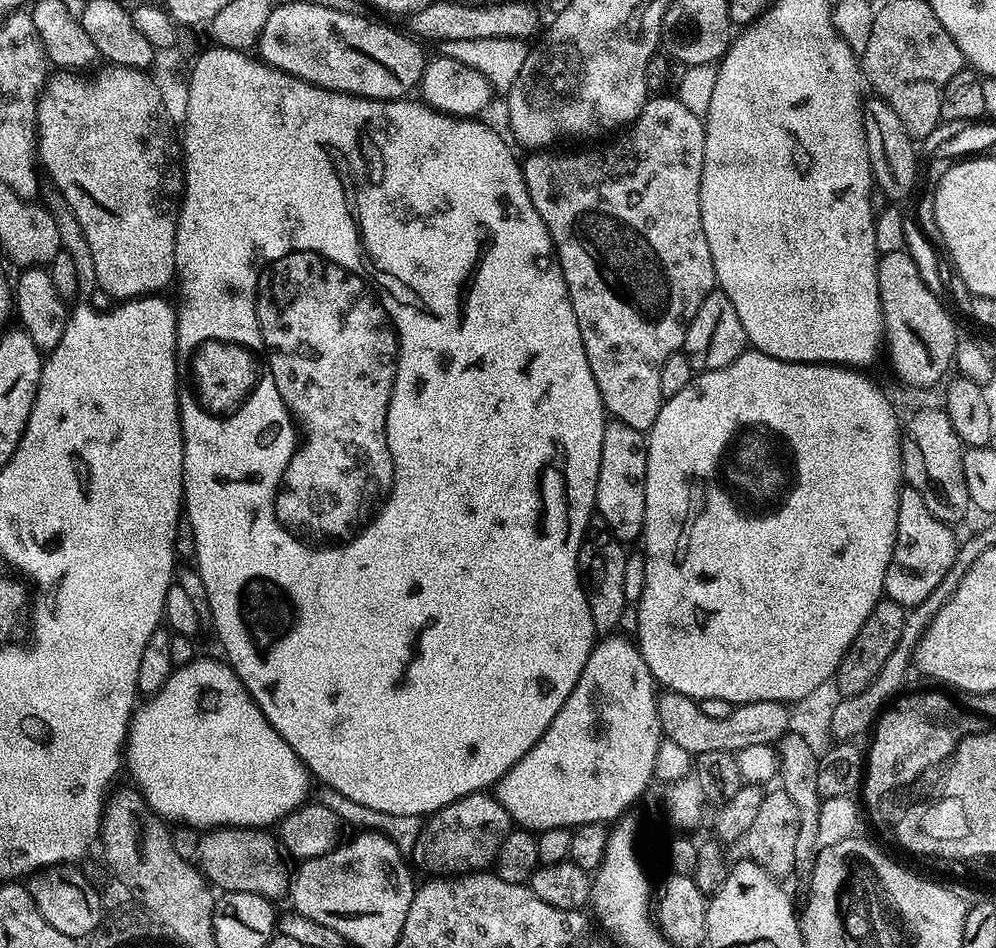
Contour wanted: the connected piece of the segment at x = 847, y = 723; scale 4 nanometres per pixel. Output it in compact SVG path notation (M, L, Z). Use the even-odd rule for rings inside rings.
M950 566L950 570L946 570L946 578L942 578L942 582L938 582L938 586L934 586L934 590L930 590L930 595L922 598L922 602L918 602L918 606L905 611L902 638L898 642L894 654L890 654L886 666L882 666L878 678L874 678L874 682L870 682L870 686L866 686L866 690L862 694L845 696L840 699L838 706L835 707L829 726L830 736L833 741L855 741L857 739L855 736L862 735L869 727L868 732L877 723L882 709L900 692L898 690L903 686L904 679L908 676L908 668L910 672L910 665L914 660L914 649L917 640L924 633L930 621L936 616L938 610L956 593L958 586L962 582L962 578L966 578L966 574L967 572L960 572L960 568Z

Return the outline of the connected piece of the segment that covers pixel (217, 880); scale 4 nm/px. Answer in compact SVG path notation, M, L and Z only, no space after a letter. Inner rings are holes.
M229 827L205 831L200 837L198 864L208 884L220 887L221 893L258 894L273 902L279 902L283 896L285 899L290 892L290 868L288 872L277 837L268 832L271 831L264 828Z

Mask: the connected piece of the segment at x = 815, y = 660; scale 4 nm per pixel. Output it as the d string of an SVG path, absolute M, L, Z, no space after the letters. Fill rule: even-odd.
M745 350L745 351L744 351L744 353L742 353L742 354L741 354L741 356L739 356L739 357L738 357L738 358L734 358L734 362L733 362L733 363L732 363L732 364L731 364L731 365L730 365L730 366L722 366L722 367L721 367L721 368L719 368L719 369L718 369L718 370L710 370L710 371L709 371L709 372L701 372L701 373L699 373L699 374L696 374L696 375L693 375L693 378L692 378L692 381L691 381L691 382L690 382L690 386L686 386L686 390L678 390L678 394L674 394L674 395L673 395L673 396L670 396L670 397L667 397L667 399L665 399L665 402L664 402L664 405L663 405L663 406L662 406L662 410L661 410L661 411L660 411L660 413L659 413L659 414L658 414L658 418L657 418L657 419L656 419L656 421L655 421L655 422L654 422L654 426L653 426L653 427L652 427L652 430L651 430L651 432L649 432L649 433L647 433L647 436L646 436L646 439L647 439L647 441L648 441L648 461L647 461L647 462L646 462L646 518L645 518L645 519L644 519L644 530L643 530L643 533L642 533L642 551L643 551L643 554L644 554L644 561L645 561L645 562L646 562L646 586L645 586L645 587L644 587L644 589L643 589L643 590L642 590L642 594L641 594L641 595L640 595L640 598L639 598L639 601L638 601L638 607L640 607L640 609L638 609L638 610L637 610L637 612L636 612L636 636L635 636L635 635L634 635L634 640L635 640L635 643L636 643L636 644L637 644L637 645L638 645L638 647L639 647L639 650L640 650L640 653L641 653L641 654L642 654L642 658L643 658L643 659L644 659L644 661L645 661L645 662L646 662L646 666L647 666L647 667L648 667L648 669L650 669L650 671L651 671L651 672L652 672L652 679L653 679L653 681L655 681L655 683L656 683L656 684L657 684L657 685L660 685L660 686L663 686L663 687L664 687L664 688L665 688L665 689L667 689L667 691L669 691L669 692L677 692L677 693L678 693L678 694L686 694L686 695L687 695L687 696L689 696L689 698L691 698L691 700L695 700L695 701L697 701L697 702L699 702L699 701L702 701L702 700L705 700L705 699L706 699L706 698L722 698L722 699L723 699L723 700L725 700L725 701L726 701L726 702L730 702L730 703L731 703L731 704L733 704L733 706L739 706L739 705L741 705L741 704L753 704L753 703L754 703L754 702L758 702L758 701L759 701L759 700L778 700L778 701L781 701L781 702L797 702L797 701L800 701L800 700L801 700L801 699L802 699L802 698L805 698L805 696L806 696L806 694L810 694L810 692L811 692L811 691L812 691L812 690L815 690L815 689L817 689L817 687L818 687L818 686L821 686L821 684L823 684L823 683L826 683L826 682L828 682L828 681L831 681L831 680L832 680L832 679L833 679L833 677L835 677L835 674L836 674L836 668L837 668L837 667L838 667L838 666L839 666L839 665L840 665L840 663L841 663L841 662L842 662L842 658L843 658L843 657L844 657L844 655L845 655L845 654L847 654L847 652L848 652L848 648L849 648L849 646L851 646L851 645L852 645L852 643L853 643L853 642L854 642L854 638L858 638L858 630L862 630L862 626L863 626L863 625L864 625L864 623L865 623L865 622L866 622L866 618L870 618L870 614L871 614L871 613L872 613L872 611L873 611L873 610L874 610L874 606L875 606L875 605L876 605L876 604L879 604L879 603L880 603L880 601L881 601L881 599L882 599L882 597L883 597L883 596L884 596L884 583L885 583L885 582L886 582L886 570L887 570L887 569L888 569L888 563L889 563L889 562L891 562L891 560L892 560L892 555L893 555L893 554L894 554L894 546L895 546L895 545L896 545L896 531L897 531L897 530L898 530L898 502L899 502L899 501L900 501L900 489L901 489L901 487L902 487L902 465L901 465L901 462L900 462L900 441L901 441L901 439L902 439L902 424L901 424L901 421L899 421L899 422L898 422L898 421L896 421L896 412L895 412L895 410L894 410L894 409L892 409L892 404L891 404L891 402L890 402L890 401L888 401L888 396L887 396L887 394L886 394L886 393L884 393L884 392L883 392L883 390L882 390L882 389L880 389L880 388L879 388L879 386L878 386L878 385L876 385L876 384L875 384L875 382L874 382L874 381L872 381L872 380L871 380L871 378L870 378L870 377L868 377L868 376L863 376L863 374L862 374L862 373L860 373L860 372L863 372L863 371L860 371L860 370L857 370L857 369L856 369L856 368L855 368L855 367L852 367L852 366L841 366L841 365L838 365L838 364L795 364L795 363L794 363L794 362L790 362L790 361L789 361L789 360L779 360L779 359L778 359L778 358L770 358L770 357L769 357L769 356L767 356L767 355L766 355L766 354L762 354L762 353L761 353L761 352L758 352L758 351L755 351L755 350Z

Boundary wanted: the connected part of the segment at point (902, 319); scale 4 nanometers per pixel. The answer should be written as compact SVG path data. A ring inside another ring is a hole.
M885 252L879 257L878 290L884 315L882 340L886 348L888 344L888 360L893 370L916 388L928 388L940 379L943 381L956 358L956 324L944 309L943 299L922 282L907 252Z

